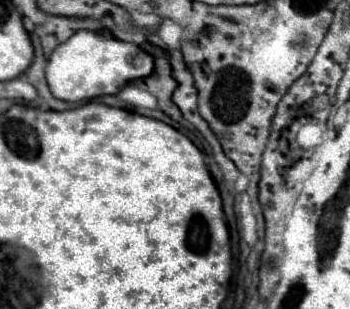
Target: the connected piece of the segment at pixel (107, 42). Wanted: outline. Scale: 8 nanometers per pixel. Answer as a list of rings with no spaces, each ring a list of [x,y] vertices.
[[[77,31],[61,47],[57,47],[47,61],[47,83],[51,93],[63,101],[85,101],[103,95],[115,95],[133,79],[153,75],[153,57],[135,43],[119,41],[105,31]]]

